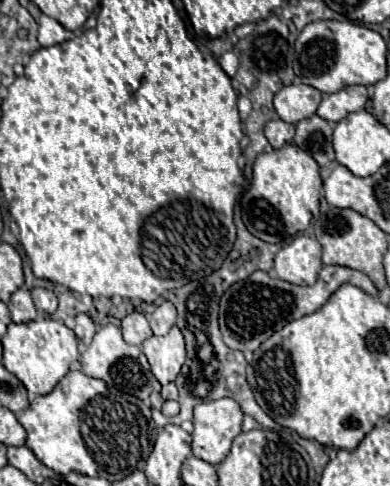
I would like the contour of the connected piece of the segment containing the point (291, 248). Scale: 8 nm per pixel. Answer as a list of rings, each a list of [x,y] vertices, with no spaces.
[[[295,236],[275,254],[277,276],[291,284],[313,284],[319,276],[321,266],[321,246],[311,236]]]

